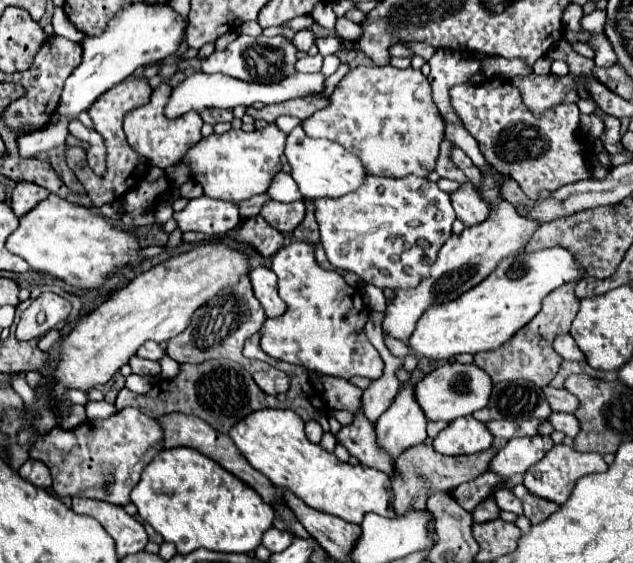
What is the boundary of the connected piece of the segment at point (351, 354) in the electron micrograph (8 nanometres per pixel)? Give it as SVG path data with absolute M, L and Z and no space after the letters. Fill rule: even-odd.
M291 242L271 260L271 270L279 278L279 296L287 302L287 312L279 318L265 320L261 328L263 352L271 358L301 364L325 376L345 380L365 376L377 380L383 374L383 360L363 334L369 310L361 294L357 294L357 290L351 288L339 272L323 270L315 262L315 248L309 242Z

